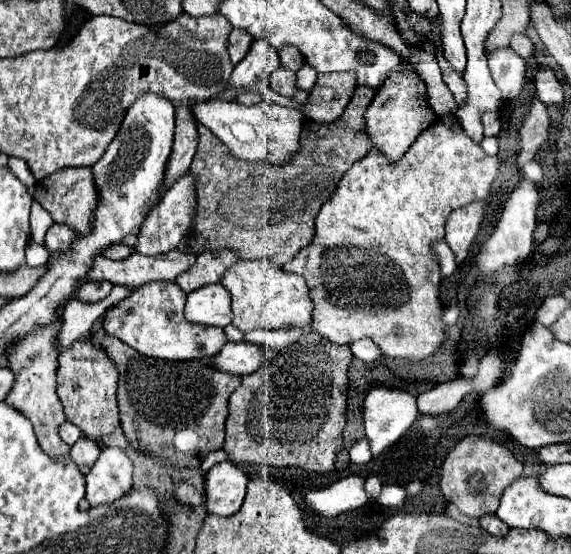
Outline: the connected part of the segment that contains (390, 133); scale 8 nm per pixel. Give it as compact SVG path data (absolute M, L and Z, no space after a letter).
M413 68L413 74L409 78L401 78L397 82L385 82L381 90L375 94L373 102L369 104L365 112L365 132L373 144L375 150L379 150L389 162L397 162L405 156L405 150L417 140L421 134L421 118L423 110L419 108L421 102L427 102L425 96L425 82L421 82L421 98L417 98L417 70Z

